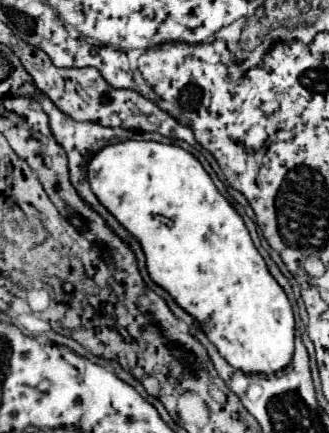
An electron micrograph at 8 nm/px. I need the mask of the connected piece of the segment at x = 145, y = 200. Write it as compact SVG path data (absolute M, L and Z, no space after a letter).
M117 142L93 156L87 166L87 178L99 202L141 242L153 282L165 288L177 304L201 324L201 330L233 368L273 374L291 362L295 340L291 302L269 274L263 256L253 246L243 218L221 196L211 176L193 154L161 142Z

